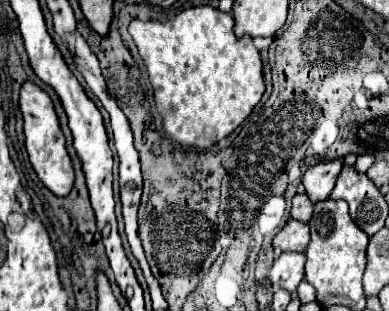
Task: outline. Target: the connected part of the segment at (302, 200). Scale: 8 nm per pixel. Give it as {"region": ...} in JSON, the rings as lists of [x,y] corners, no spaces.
{"region":[[[295,195],[291,201],[291,219],[299,219],[299,221],[309,221],[313,213],[313,203],[307,199],[307,195]]]}

